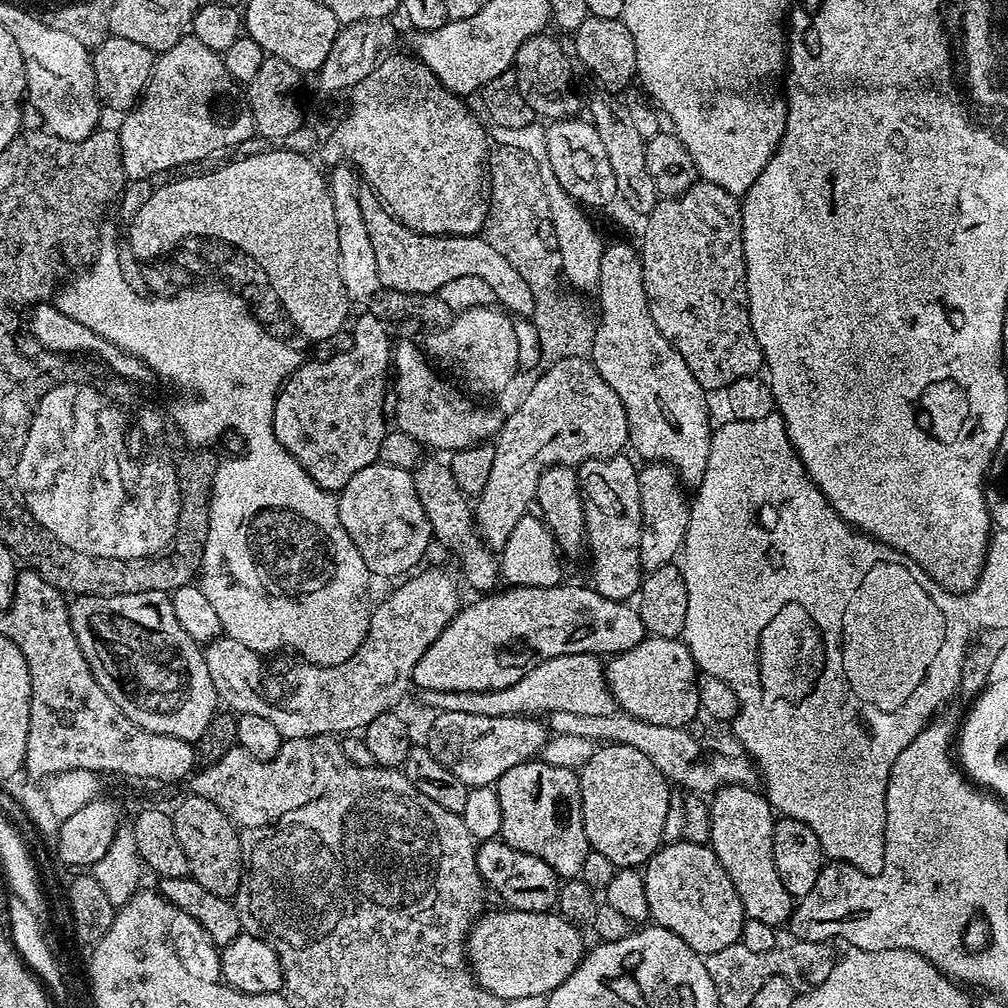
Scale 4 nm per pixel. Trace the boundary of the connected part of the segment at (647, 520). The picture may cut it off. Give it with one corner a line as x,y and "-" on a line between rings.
655,462
645,463
643,467
639,469
642,510
640,567
645,573
649,573
658,570
658,566
673,563
679,557
684,546
684,535
688,529
690,500
676,474
676,469

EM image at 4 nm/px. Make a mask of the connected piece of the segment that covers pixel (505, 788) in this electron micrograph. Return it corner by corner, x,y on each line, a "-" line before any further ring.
533,758
518,764
502,774
494,785
498,802
502,802
502,826
500,836
504,843
534,854
549,864
561,878
579,877
582,862
590,850
586,830
582,826
582,798
580,797
580,777
571,768
559,768
544,763
543,759

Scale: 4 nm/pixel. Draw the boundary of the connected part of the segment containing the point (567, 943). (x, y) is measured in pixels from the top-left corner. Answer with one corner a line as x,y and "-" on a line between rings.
505,907
504,912
488,912
475,917
466,941
466,963
476,979
490,994
505,1002
531,996
547,997
580,964
586,951
586,943
580,937
581,929
568,920
563,920
555,911
523,912
517,908

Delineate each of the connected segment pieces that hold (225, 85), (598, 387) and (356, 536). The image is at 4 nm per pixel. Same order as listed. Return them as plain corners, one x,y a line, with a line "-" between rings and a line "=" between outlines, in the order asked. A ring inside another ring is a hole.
190,34
184,35
174,42
174,46
170,46
170,50
155,57
152,76
144,88
143,96
123,120
124,125
118,128
118,139
124,175
129,181
144,180
147,176
168,172
179,164
204,160
211,152
244,144
251,136
257,135
254,114
248,105
245,89
236,83
230,70
226,70
223,55
210,50
210,46
202,46
202,42
=
568,357
549,363
544,373
532,384
524,401
509,416
503,417
499,432
494,437
494,466
490,466
490,479
474,504
474,527
489,549
499,550
506,546
510,530
529,511
536,499
538,478
544,469
553,464
579,466
587,460
604,460
625,451
628,444
628,419
622,398
606,386
606,378
598,374
591,359
=
379,462
366,466
366,470
358,470
358,474
354,474
354,478
350,478
350,482
346,482
346,486
340,489
336,505
342,526
346,526
346,534
350,534
350,542
358,546
358,554
362,554
362,562
366,562
373,577
403,577
411,573
417,567
415,564
423,558
428,543
433,543
432,527
426,518
426,510
422,510
422,502
418,502
409,469
386,466

